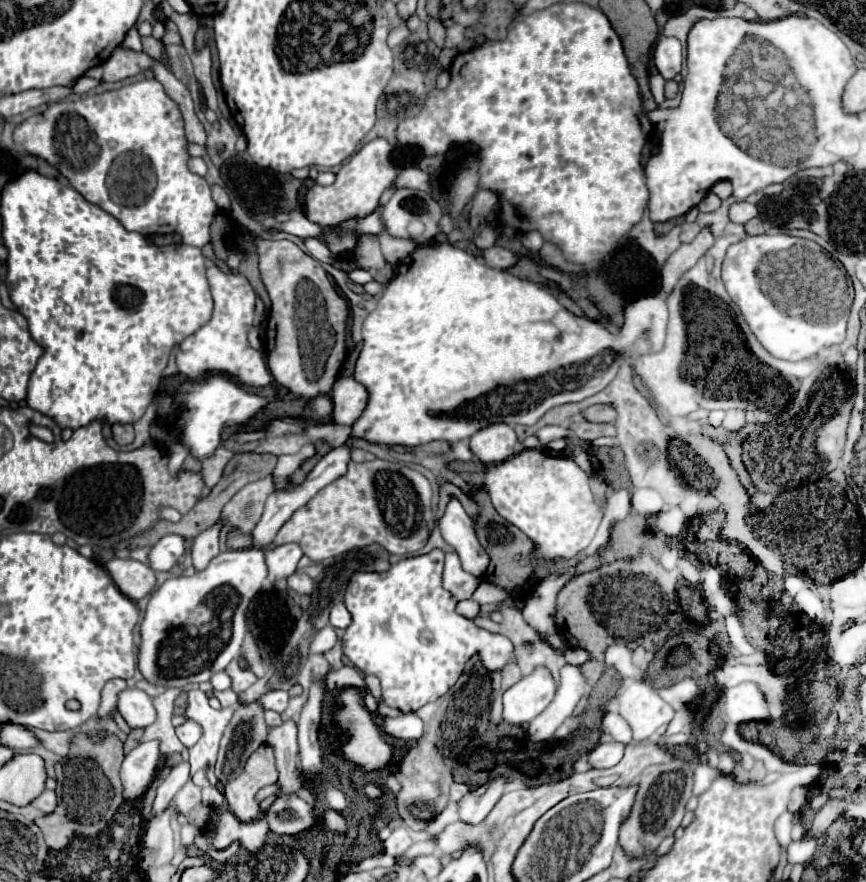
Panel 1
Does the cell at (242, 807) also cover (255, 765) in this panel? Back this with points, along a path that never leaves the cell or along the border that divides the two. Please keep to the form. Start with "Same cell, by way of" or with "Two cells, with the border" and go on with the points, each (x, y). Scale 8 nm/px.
Same cell, by way of (246, 786)

